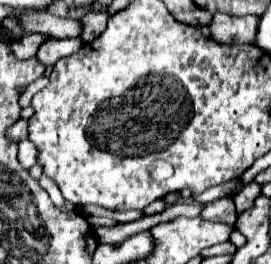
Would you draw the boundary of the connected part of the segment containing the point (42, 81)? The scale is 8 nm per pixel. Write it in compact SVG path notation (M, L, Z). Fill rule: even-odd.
M44 75L44 77L40 77L38 81L34 81L22 95L20 95L20 107L28 107L30 105L30 99L40 91L40 89L44 89L48 85L48 77Z

